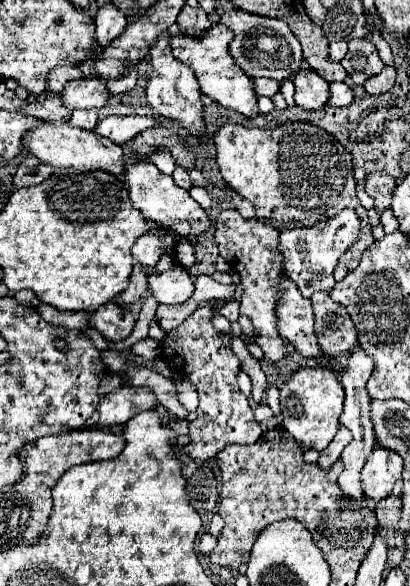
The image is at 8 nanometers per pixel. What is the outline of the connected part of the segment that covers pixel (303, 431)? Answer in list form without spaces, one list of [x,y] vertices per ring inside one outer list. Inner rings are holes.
[[[326,366],[300,368],[290,376],[290,380],[280,390],[280,408],[282,408],[282,426],[294,436],[294,440],[304,448],[324,450],[336,430],[340,428],[340,414],[344,404],[344,388],[336,374]]]

